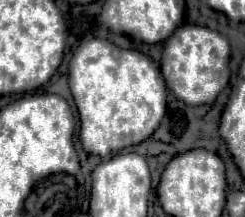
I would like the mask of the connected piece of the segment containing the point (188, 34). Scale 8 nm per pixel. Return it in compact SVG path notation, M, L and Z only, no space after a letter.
M183 24L163 46L161 74L167 88L185 104L201 106L215 102L217 94L229 82L229 42L219 32L205 26Z

